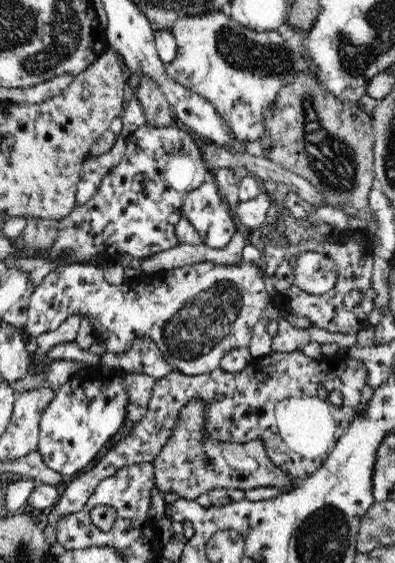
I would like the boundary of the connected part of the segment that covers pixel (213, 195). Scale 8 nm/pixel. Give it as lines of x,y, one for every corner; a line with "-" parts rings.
212,170
205,182
182,198
180,218
187,220
203,239
203,247
220,249
232,239
235,222
227,210

